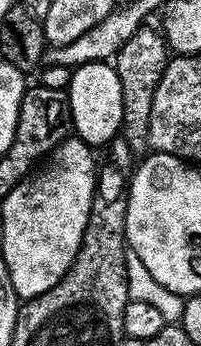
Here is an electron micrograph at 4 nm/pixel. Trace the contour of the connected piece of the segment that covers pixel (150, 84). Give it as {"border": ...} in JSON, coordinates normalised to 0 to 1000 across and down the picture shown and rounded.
{"border":[[[711,72],[637,124],[597,142],[557,173],[567,208],[597,223],[597,269],[607,272],[607,376],[602,399],[637,408],[637,419],[672,442],[731,434],[736,361],[756,338],[756,280],[776,269],[776,246],[796,246],[796,223],[816,211],[836,179],[836,139],[801,87]]]}

